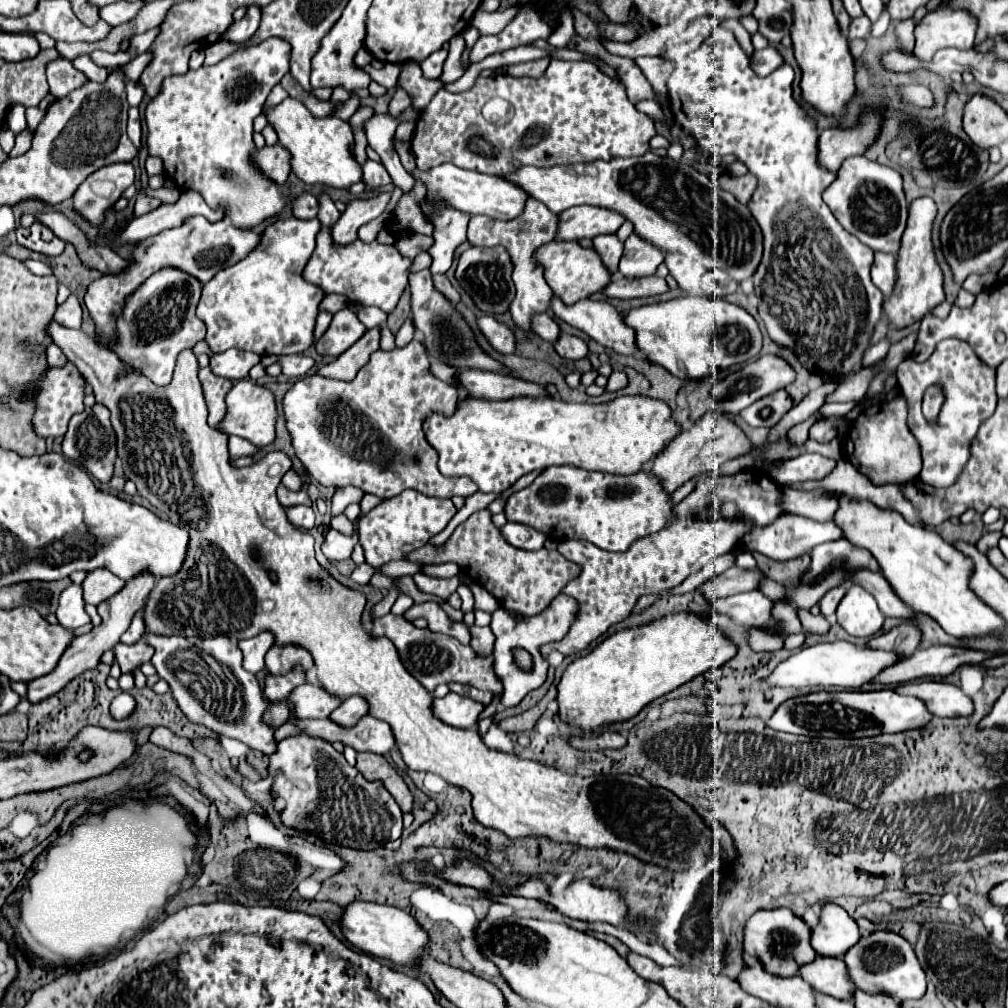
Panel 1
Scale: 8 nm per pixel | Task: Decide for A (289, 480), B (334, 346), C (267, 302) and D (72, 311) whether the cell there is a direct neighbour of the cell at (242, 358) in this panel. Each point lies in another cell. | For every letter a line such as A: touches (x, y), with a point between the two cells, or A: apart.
A: apart
B: apart
C: touches (240, 349)
D: apart

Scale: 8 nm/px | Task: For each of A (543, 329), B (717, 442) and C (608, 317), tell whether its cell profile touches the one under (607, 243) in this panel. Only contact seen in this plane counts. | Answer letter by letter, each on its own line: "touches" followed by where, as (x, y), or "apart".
A: apart
B: apart
C: apart

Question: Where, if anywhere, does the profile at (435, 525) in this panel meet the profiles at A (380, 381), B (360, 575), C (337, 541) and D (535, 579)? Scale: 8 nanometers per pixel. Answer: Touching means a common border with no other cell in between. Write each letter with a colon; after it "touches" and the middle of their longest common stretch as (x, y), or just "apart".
A: touches (418, 491)
B: touches (370, 566)
C: touches (357, 534)
D: touches (417, 549)

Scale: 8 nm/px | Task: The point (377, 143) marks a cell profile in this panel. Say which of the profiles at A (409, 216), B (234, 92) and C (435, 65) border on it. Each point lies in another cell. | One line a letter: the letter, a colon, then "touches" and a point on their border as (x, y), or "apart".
A: touches (411, 187)
B: apart
C: apart

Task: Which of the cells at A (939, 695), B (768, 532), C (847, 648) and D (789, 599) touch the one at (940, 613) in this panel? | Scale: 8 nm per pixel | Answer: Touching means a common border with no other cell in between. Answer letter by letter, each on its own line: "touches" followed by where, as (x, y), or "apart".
A: apart
B: touches (839, 526)
C: apart
D: touches (866, 549)

